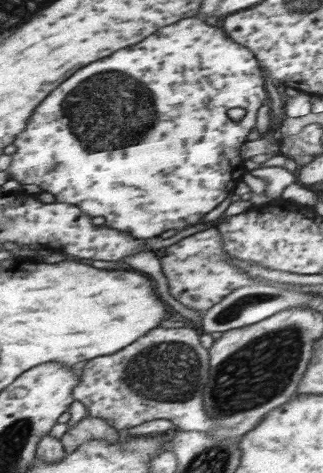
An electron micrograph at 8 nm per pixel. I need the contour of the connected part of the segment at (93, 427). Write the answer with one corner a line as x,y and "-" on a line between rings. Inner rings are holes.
87,416
62,437
68,453
77,451
84,443
96,439
109,439
115,443
121,439
121,433
116,427
111,426
107,419

